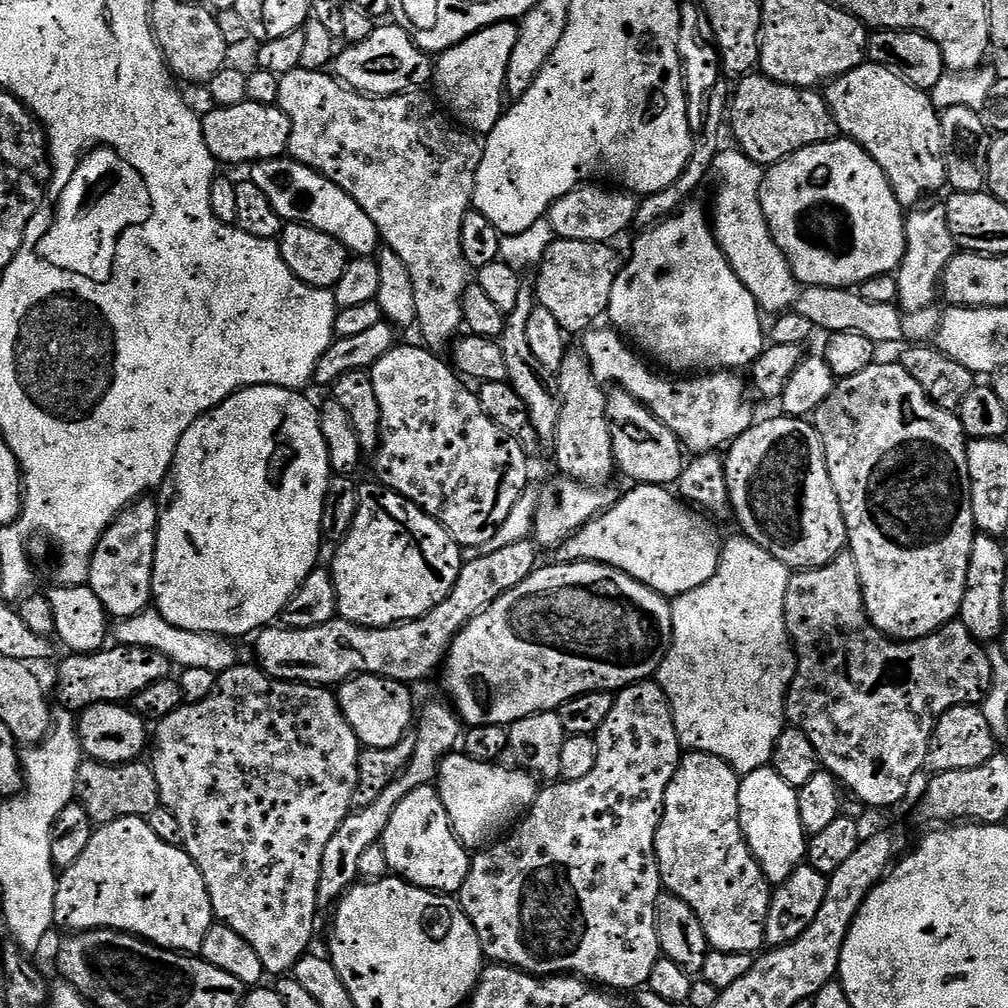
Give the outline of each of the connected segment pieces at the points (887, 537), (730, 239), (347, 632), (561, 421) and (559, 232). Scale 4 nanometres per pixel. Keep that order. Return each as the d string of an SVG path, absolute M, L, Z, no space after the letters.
M874 362L866 366L866 370L860 371L859 374L837 379L836 386L826 398L826 402L822 402L822 406L816 408L814 423L822 438L826 466L830 470L830 482L834 482L834 494L838 494L838 502L842 506L842 518L846 522L848 531L847 551L858 566L858 578L862 582L864 611L867 612L872 625L883 636L903 642L920 640L923 636L934 634L942 626L953 623L959 617L962 594L966 594L966 570L970 566L970 550L974 546L974 538L978 534L978 529L974 522L970 474L966 462L968 440L960 424L959 415L938 407L926 394L926 390L922 390L922 386L918 386L918 382L914 382L914 378L906 374L906 370L900 363L880 363Z
M729 146L729 148L725 147L721 150L714 158L712 172L714 180L716 176L720 185L716 188L716 205L713 206L712 212L710 208L710 223L716 233L716 241L724 252L724 257L728 259L734 274L738 274L738 278L746 286L746 290L750 290L750 294L756 299L761 313L783 314L789 311L795 305L796 297L800 295L802 288L786 262L786 254L782 254L778 242L774 242L772 231L766 222L766 214L762 210L760 191L762 190L765 169L761 165L755 164L739 148Z
M531 539L523 540L522 542L514 542L511 546L506 546L502 550L496 551L494 554L486 554L486 558L474 558L474 562L463 562L460 566L460 573L458 574L458 582L454 582L454 586L450 590L450 594L446 594L446 598L442 602L438 602L438 606L434 606L434 610L430 610L426 614L422 614L418 618L413 620L405 620L403 624L392 624L389 628L359 628L358 625L352 624L348 620L334 619L330 622L326 622L322 626L314 626L313 628L285 628L283 626L269 626L259 633L255 637L256 640L256 656L259 667L267 674L272 676L275 680L290 680L297 684L314 684L317 686L339 686L344 683L345 680L353 676L381 676L387 680L397 680L400 684L406 684L409 686L415 685L415 680L424 680L432 671L439 669L443 665L450 646L454 642L454 638L460 631L465 628L478 614L482 614L484 608L489 606L498 599L506 590L510 590L514 586L518 586L518 582L522 582L531 572L535 572L538 567L538 561L536 561L536 555L538 555L538 549Z
M569 350L564 356L564 361L558 373L560 382L560 413L558 414L558 430L556 437L552 439L551 451L556 451L556 464L559 471L569 480L576 480L580 484L589 486L604 486L609 483L612 472L617 471L616 459L614 458L614 446L612 435L608 425L608 398L605 389L590 370L588 359L583 351Z
M588 182L575 188L570 194L558 198L548 211L546 224L556 231L555 235L562 240L578 242L616 242L616 239L636 224L637 197L619 187L595 188L595 183Z

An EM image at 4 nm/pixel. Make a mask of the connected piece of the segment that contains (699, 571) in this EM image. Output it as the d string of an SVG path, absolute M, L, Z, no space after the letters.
M636 484L635 486L632 486L632 489L630 489L621 500L619 497L619 499L613 503L612 507L605 508L600 515L596 516L590 522L586 522L586 526L582 526L577 532L572 533L571 538L564 541L559 548L555 549L554 556L557 561L565 564L577 564L583 560L589 560L595 564L605 564L611 568L617 568L626 574L630 574L630 578L634 578L638 582L650 586L650 590L654 590L659 596L675 598L682 594L686 594L690 590L694 590L698 586L702 586L706 582L710 582L710 578L714 578L714 574L718 570L722 555L722 539L720 540L719 530L707 519L711 520L703 511L693 510L675 491L669 490L667 487L658 484Z

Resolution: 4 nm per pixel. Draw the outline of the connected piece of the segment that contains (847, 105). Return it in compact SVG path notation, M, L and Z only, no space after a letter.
M865 62L837 76L827 85L823 97L834 114L837 129L878 162L901 208L915 209L927 201L924 199L931 192L947 185L940 112L925 89L898 78L886 66Z

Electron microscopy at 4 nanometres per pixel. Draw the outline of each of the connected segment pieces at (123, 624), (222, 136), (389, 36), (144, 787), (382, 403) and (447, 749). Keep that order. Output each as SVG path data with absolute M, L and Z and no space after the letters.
M149 606L143 612L134 614L125 620L116 620L114 640L117 645L125 648L142 646L146 650L158 650L158 654L166 654L166 658L181 669L210 670L219 674L235 668L238 663L236 648L232 645L235 643L229 637L219 636L213 632L182 630L166 622L166 618L162 618L162 614L154 606Z
M245 102L229 108L213 107L211 111L203 113L200 125L210 154L221 165L245 164L245 166L251 166L258 163L259 160L279 160L287 153L290 142L290 118L286 118L286 114L276 104Z
M381 23L366 38L366 42L348 44L339 49L334 60L334 75L342 84L347 84L355 92L363 92L365 96L397 96L403 92L423 89L424 83L431 81L434 76L434 60L429 53L424 52L413 42L410 34L399 23Z
M81 759L76 779L76 800L86 810L93 825L109 824L122 818L147 818L162 806L158 778L154 778L151 763L140 763L107 764Z
M401 343L399 346L390 349L378 362L370 369L370 375L374 382L374 394L378 394L378 410L382 410L382 422L380 423L380 446L374 453L376 459L375 479L383 484L385 488L394 490L402 498L414 502L426 514L430 514L439 524L454 538L454 542L459 544L461 549L482 546L482 542L487 542L489 538L494 538L498 531L498 526L506 522L506 517L510 515L510 510L514 510L514 502L524 493L525 488L529 487L528 480L528 460L529 453L525 452L523 446L502 426L495 424L493 420L482 410L480 397L475 391L467 388L469 385L454 371L453 365L447 359L439 360L435 351L427 347L411 348L410 345Z
M451 703L428 704L424 709L419 709L418 723L414 728L416 745L414 746L414 758L410 758L408 765L396 775L394 782L370 802L370 806L356 808L349 812L348 817L334 830L330 843L326 846L326 851L322 853L322 870L318 874L318 898L317 905L321 909L331 909L333 905L344 896L353 884L360 880L358 874L358 861L362 850L369 846L381 843L384 839L386 826L390 826L390 818L394 810L398 810L398 802L410 794L410 790L427 788L440 775L440 763L444 757L453 755L452 748L461 743L462 740L462 721L456 714L455 708Z

